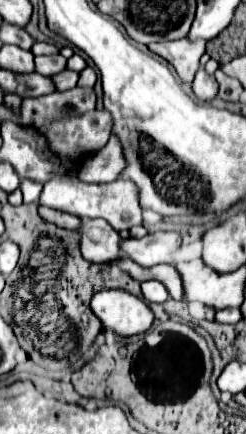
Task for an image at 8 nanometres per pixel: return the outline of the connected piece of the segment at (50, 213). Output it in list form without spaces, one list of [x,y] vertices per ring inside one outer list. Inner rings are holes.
[[[41,206],[39,214],[43,216],[43,220],[51,220],[53,224],[59,224],[59,228],[67,228],[67,230],[79,230],[81,228],[81,218],[67,214],[67,212],[59,212],[59,210]]]

